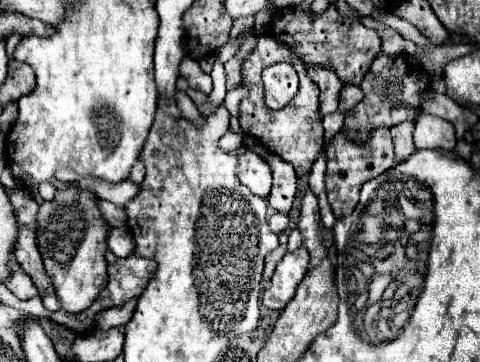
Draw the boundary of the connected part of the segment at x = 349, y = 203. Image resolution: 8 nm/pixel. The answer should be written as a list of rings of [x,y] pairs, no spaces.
[[[387,128],[373,130],[369,144],[363,144],[363,146],[357,146],[351,140],[345,140],[345,134],[339,132],[335,136],[335,140],[331,142],[331,146],[327,148],[327,174],[325,174],[327,198],[329,198],[329,204],[331,204],[335,218],[349,216],[359,202],[361,186],[367,180],[387,172],[393,164],[395,164],[395,160],[393,160],[393,140],[391,140],[391,134],[389,134]]]

